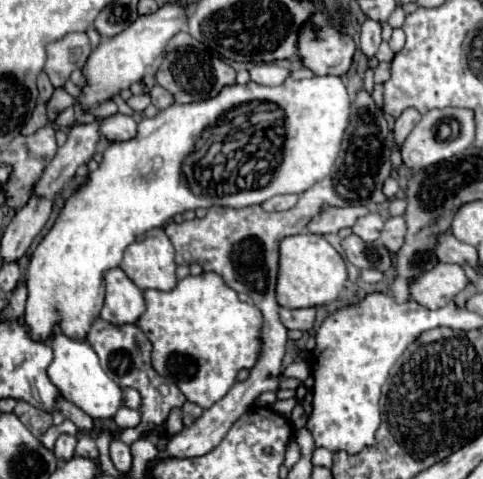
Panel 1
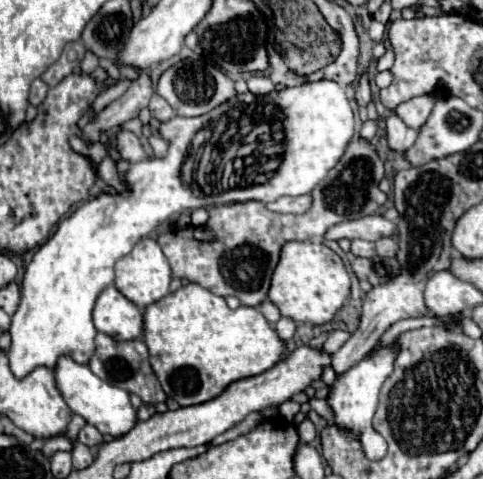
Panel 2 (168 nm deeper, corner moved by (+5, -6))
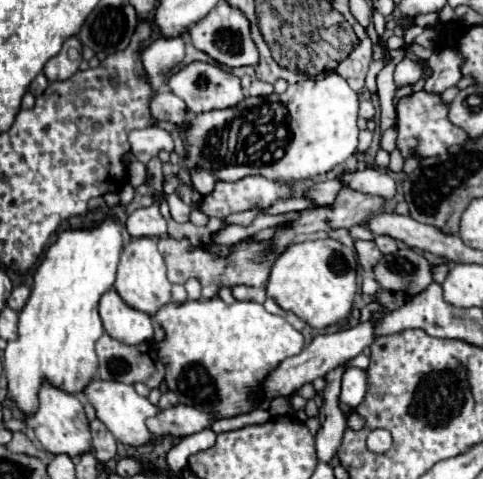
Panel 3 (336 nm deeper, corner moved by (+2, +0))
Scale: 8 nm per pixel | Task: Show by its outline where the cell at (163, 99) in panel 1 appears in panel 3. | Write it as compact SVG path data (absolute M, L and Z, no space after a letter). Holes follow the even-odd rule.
M159 91L151 103L151 115L155 121L171 121L181 125L187 121L187 107L185 101L171 91Z

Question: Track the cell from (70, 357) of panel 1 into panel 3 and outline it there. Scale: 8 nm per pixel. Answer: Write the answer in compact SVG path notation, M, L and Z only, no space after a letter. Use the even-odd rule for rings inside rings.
M91 381L91 385L85 389L87 399L91 401L91 405L97 411L97 419L103 421L107 425L107 429L113 433L113 437L117 441L121 441L123 445L133 445L133 447L141 447L145 443L155 441L157 437L147 429L145 421L149 417L155 417L159 413L159 405L153 405L147 397L137 395L137 391L133 389L133 385L125 385L119 381Z

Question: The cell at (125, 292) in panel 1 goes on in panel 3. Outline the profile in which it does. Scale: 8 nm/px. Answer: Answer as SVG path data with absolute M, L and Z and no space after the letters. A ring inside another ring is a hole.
M115 289L107 291L101 297L99 315L109 337L125 341L125 345L139 345L141 341L153 339L151 317L143 311L125 305Z

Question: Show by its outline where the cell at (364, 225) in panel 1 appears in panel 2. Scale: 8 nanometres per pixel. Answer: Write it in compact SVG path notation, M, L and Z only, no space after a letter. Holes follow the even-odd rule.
M354 239L352 241L352 253L358 255L358 257L374 257L376 251L374 251L374 243L372 241L366 241L366 239Z

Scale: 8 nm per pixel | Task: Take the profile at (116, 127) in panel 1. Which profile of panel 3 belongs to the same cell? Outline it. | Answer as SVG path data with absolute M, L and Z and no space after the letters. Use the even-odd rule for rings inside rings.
M149 125L145 129L131 131L129 143L131 143L131 153L137 157L137 161L141 161L145 165L159 151L167 151L167 153L173 151L171 135L165 129L157 127L157 125Z

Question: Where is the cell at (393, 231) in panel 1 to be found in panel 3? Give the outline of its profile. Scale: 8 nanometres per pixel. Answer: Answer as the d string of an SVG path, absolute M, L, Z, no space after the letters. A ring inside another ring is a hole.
M375 237L375 245L379 247L379 251L383 255L389 255L389 253L397 251L397 241L393 237Z

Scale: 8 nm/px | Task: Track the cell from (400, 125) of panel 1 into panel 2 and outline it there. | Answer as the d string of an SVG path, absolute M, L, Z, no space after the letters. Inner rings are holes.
M424 95L424 97L414 97L410 101L404 101L396 107L396 115L412 129L420 129L424 121L428 119L434 103L438 101L436 95Z

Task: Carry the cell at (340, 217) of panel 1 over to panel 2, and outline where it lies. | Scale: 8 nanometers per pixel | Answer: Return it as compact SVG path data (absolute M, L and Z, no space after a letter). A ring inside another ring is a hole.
M376 213L376 215L362 217L362 219L352 219L352 221L338 223L334 227L330 227L330 231L326 231L324 239L338 241L338 239L346 237L346 239L376 241L380 237L390 237L394 233L396 233L396 225Z

